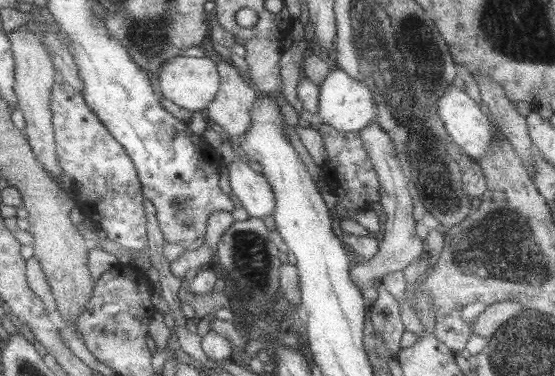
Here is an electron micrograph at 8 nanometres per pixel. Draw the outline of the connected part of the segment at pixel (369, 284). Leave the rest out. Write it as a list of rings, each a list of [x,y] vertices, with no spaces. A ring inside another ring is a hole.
[[[376,121],[363,128],[360,131],[365,147],[372,157],[375,169],[379,172],[382,183],[381,204],[387,215],[385,223],[384,237],[380,243],[380,252],[365,263],[358,263],[351,268],[351,276],[356,285],[360,286],[364,297],[368,303],[374,304],[379,298],[379,290],[376,290],[376,281],[381,281],[384,276],[390,275],[391,272],[402,271],[410,264],[414,264],[416,260],[425,255],[426,244],[414,232],[414,218],[412,217],[412,205],[406,189],[406,182],[409,181],[404,172],[404,164],[397,156],[392,146],[392,137],[380,126]]]

